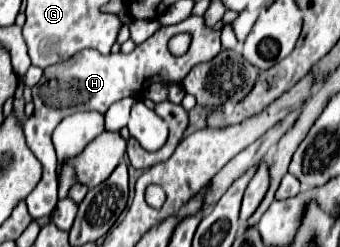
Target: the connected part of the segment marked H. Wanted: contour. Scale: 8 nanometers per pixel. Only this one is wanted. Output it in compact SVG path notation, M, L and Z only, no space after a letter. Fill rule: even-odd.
M191 16L175 26L161 26L149 40L139 44L131 54L109 54L103 56L95 50L83 50L75 54L73 58L53 64L43 72L43 78L33 86L33 104L35 112L29 120L25 120L25 136L27 146L35 152L39 162L43 164L43 178L37 184L37 188L25 198L25 204L29 208L29 214L37 218L51 216L55 204L57 204L57 168L59 160L51 142L51 134L57 128L57 124L75 112L101 112L105 114L111 104L125 96L135 96L143 92L149 86L151 78L159 78L163 84L181 84L183 76L199 64L213 60L219 52L223 52L221 46L221 28L207 26L203 16ZM177 34L189 34L191 46L183 56L173 56L169 52L169 40Z

